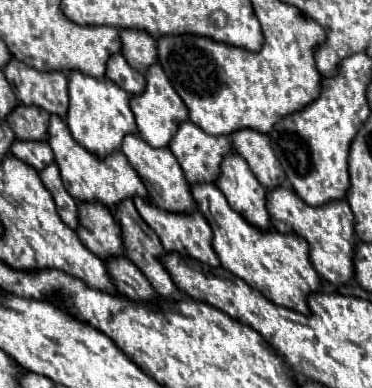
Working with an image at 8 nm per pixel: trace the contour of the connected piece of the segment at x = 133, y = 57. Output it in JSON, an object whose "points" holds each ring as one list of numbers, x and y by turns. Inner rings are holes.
{"points":[[120,30,120,38,124,44,122,56,140,74,146,74,146,70,158,62,156,40,150,34,138,32,138,30]]}

